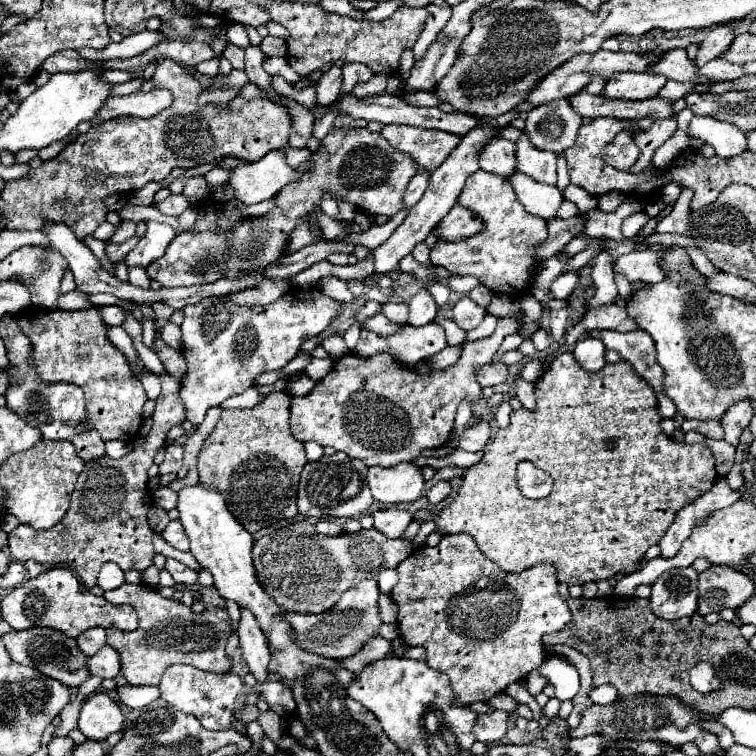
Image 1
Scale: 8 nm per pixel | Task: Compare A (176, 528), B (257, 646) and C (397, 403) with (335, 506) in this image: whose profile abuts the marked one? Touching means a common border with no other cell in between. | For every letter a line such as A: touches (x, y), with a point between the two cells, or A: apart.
A: apart
B: apart
C: touches (353, 457)

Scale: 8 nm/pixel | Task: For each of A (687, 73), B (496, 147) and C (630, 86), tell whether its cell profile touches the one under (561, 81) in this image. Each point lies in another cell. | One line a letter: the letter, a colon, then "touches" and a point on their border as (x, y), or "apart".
A: touches (654, 62)
B: apart
C: touches (626, 71)

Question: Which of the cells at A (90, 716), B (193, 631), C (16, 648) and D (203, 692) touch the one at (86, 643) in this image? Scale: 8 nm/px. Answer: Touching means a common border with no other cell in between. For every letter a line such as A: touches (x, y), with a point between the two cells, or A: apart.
A: apart
B: touches (106, 636)
C: touches (79, 649)
D: apart

